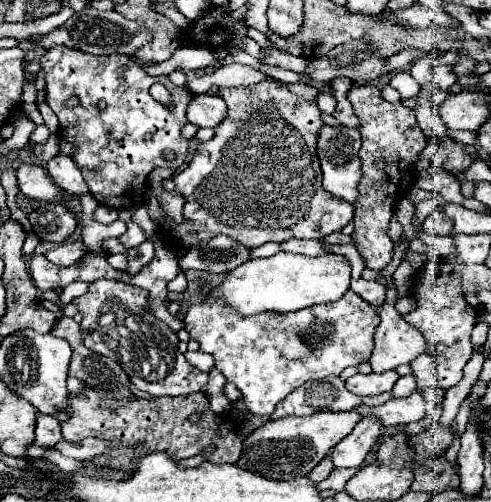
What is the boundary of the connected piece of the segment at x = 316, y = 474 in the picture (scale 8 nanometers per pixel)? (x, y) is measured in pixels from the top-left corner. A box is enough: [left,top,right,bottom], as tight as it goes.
[311,454,333,482]

